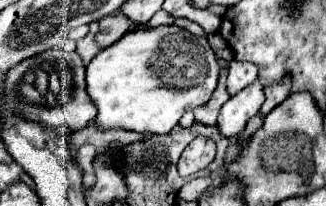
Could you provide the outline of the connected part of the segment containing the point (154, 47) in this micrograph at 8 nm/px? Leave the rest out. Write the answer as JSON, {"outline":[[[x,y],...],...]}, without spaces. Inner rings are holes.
{"outline":[[[138,24],[134,30],[126,32],[118,42],[100,50],[86,64],[86,92],[92,104],[98,108],[94,124],[100,130],[134,130],[148,134],[166,134],[178,124],[184,112],[190,112],[210,100],[216,82],[218,64],[208,44],[208,38],[194,36],[192,32],[174,24],[156,28],[146,28],[144,24]]]}

